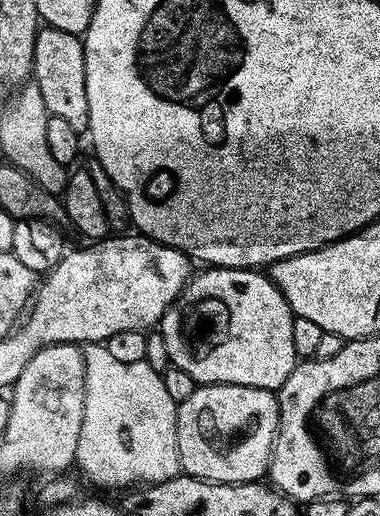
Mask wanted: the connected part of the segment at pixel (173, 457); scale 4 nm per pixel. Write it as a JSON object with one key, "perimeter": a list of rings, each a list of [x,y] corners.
{"perimeter":[[[105,343],[87,344],[82,348],[84,354],[84,422],[80,426],[80,442],[76,446],[76,464],[94,484],[102,488],[129,489],[131,486],[143,484],[159,484],[168,478],[179,475],[182,463],[178,457],[178,404],[170,397],[162,381],[162,373],[152,370],[145,360],[140,362],[119,362],[112,354],[108,354]]]}

